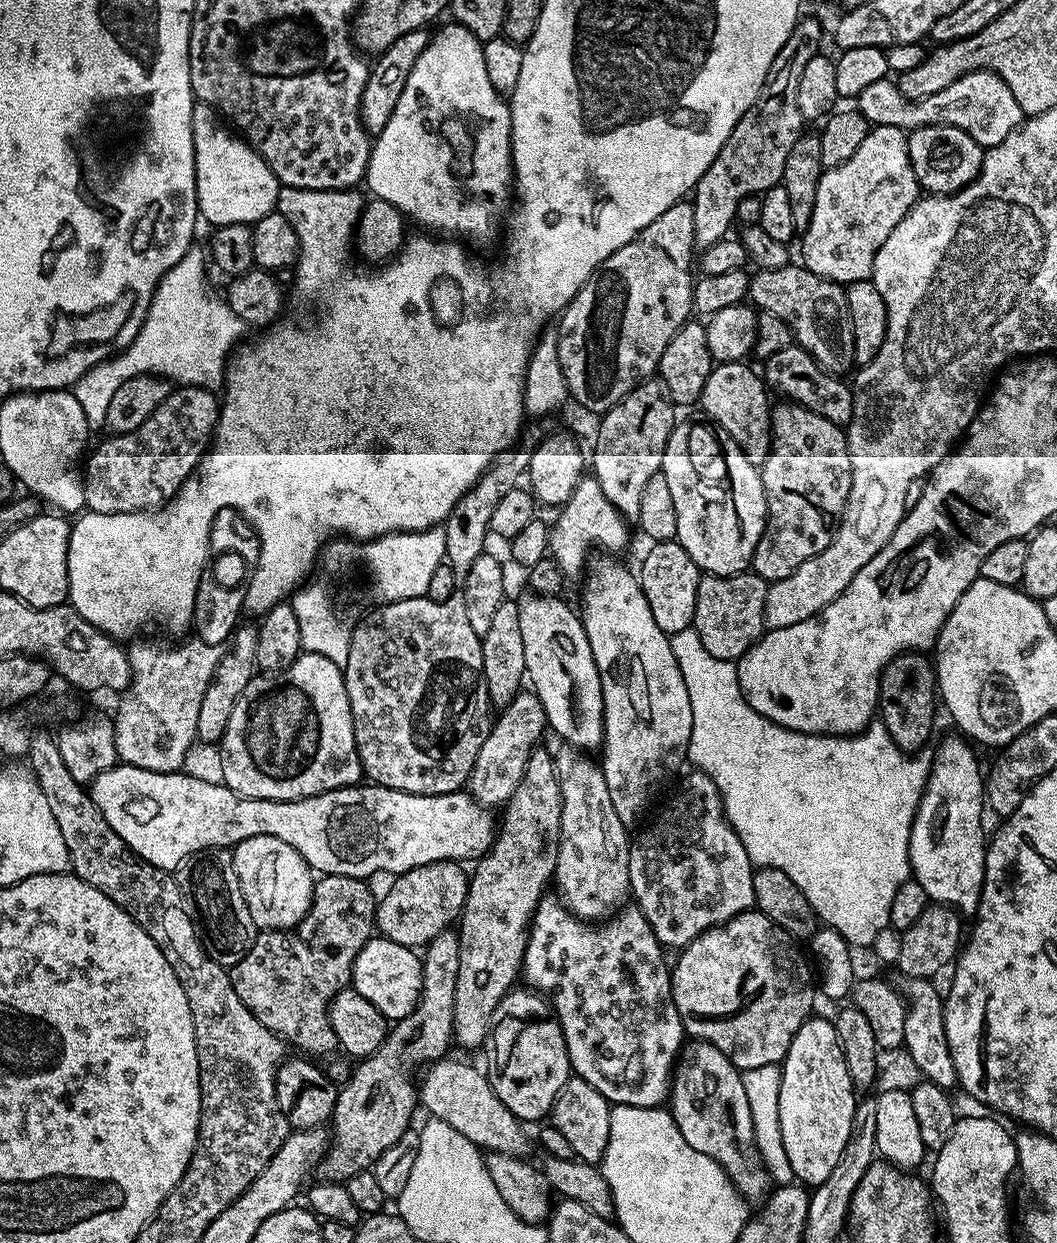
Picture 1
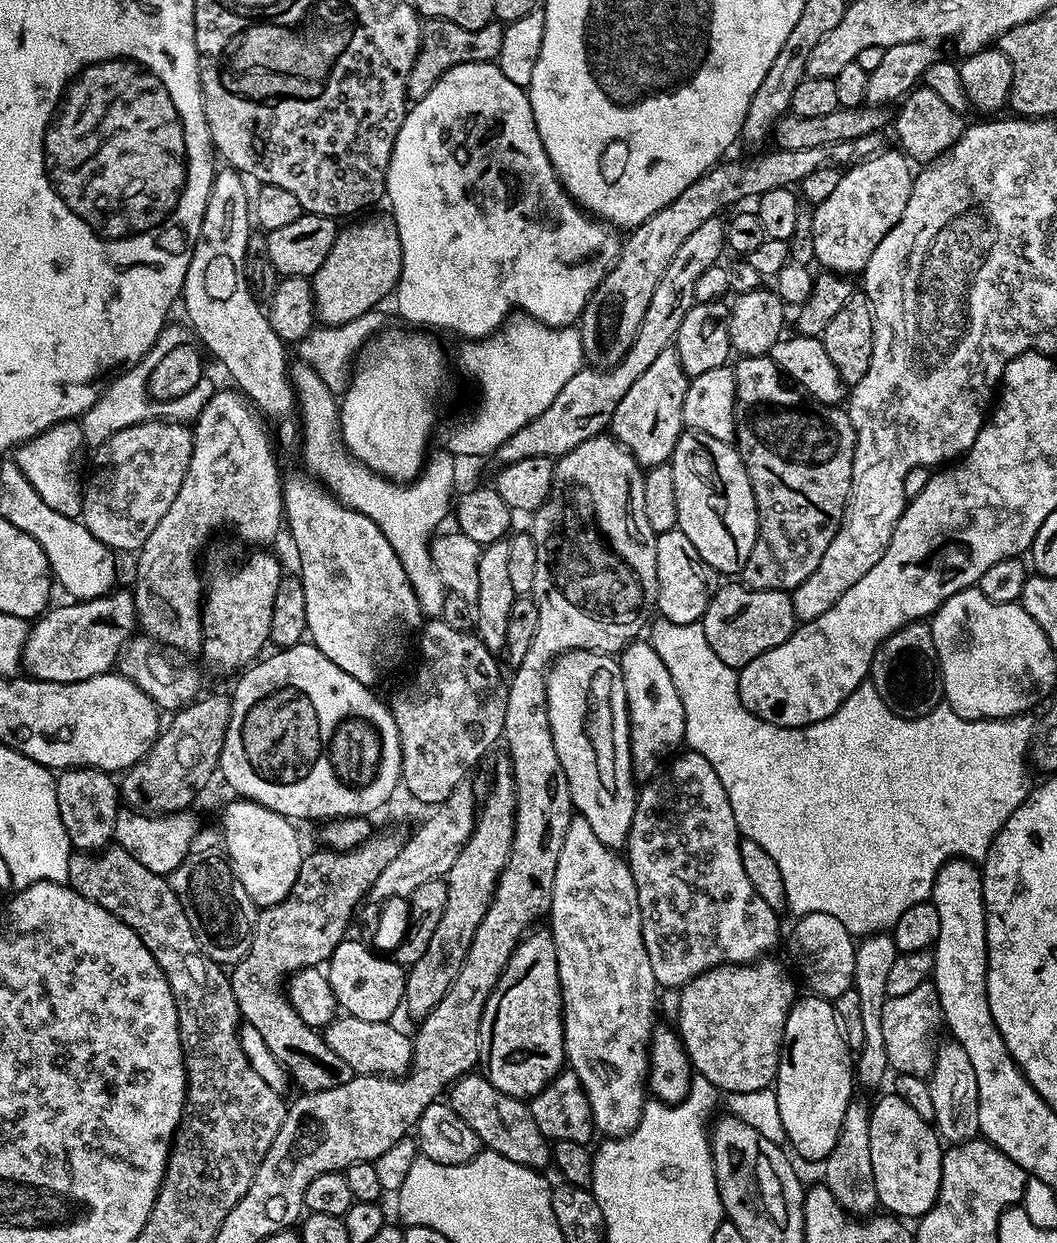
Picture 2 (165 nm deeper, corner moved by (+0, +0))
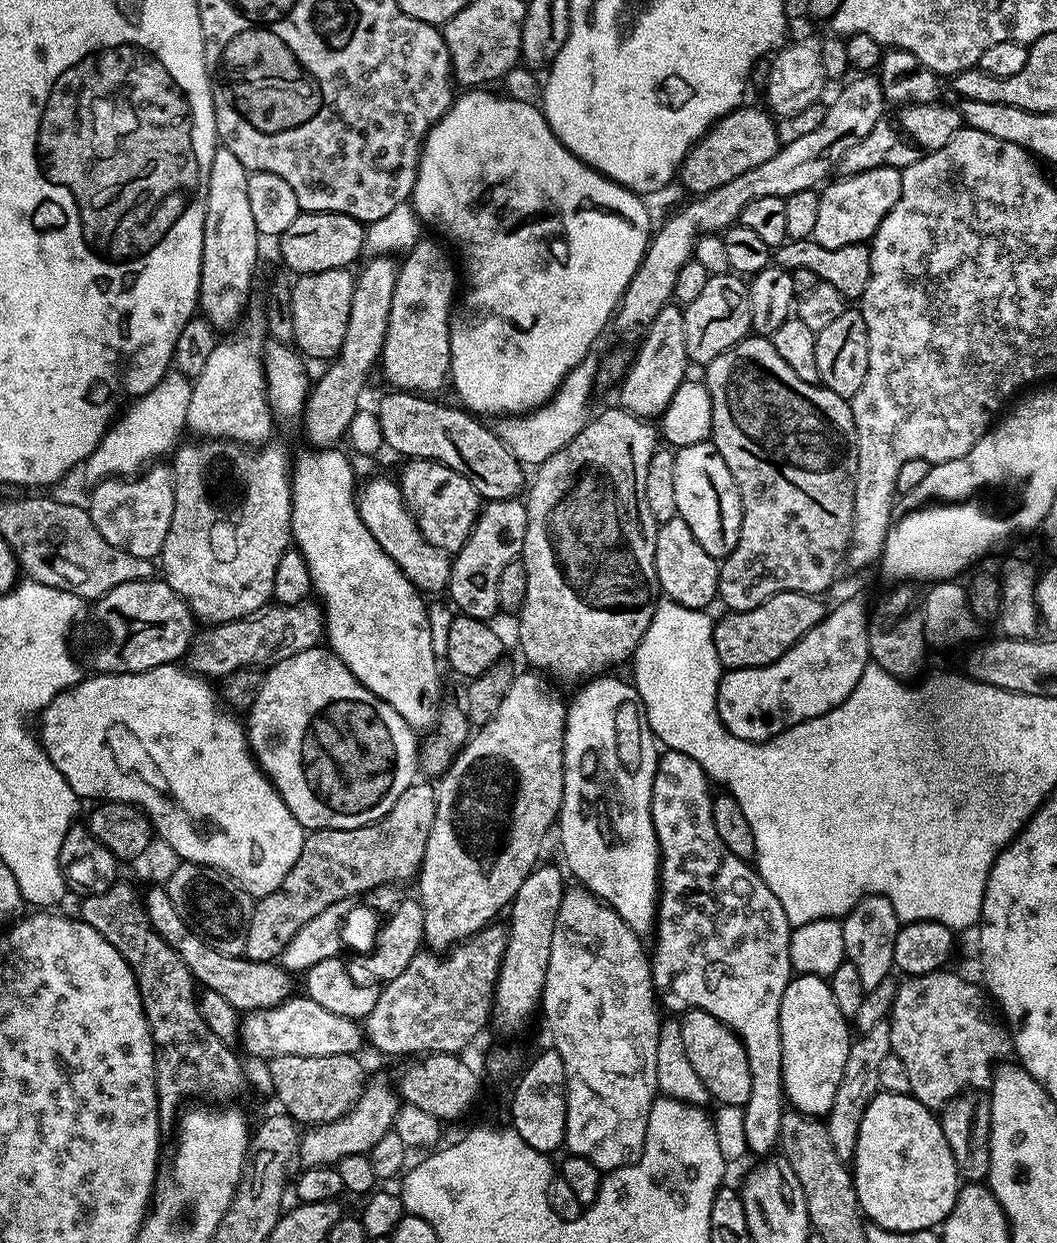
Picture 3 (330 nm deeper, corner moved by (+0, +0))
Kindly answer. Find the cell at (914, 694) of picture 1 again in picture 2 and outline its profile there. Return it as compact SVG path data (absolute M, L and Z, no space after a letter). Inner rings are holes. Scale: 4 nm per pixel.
M915 620L886 637L872 656L870 682L896 716L922 718L941 707L940 663L934 650L931 623Z

